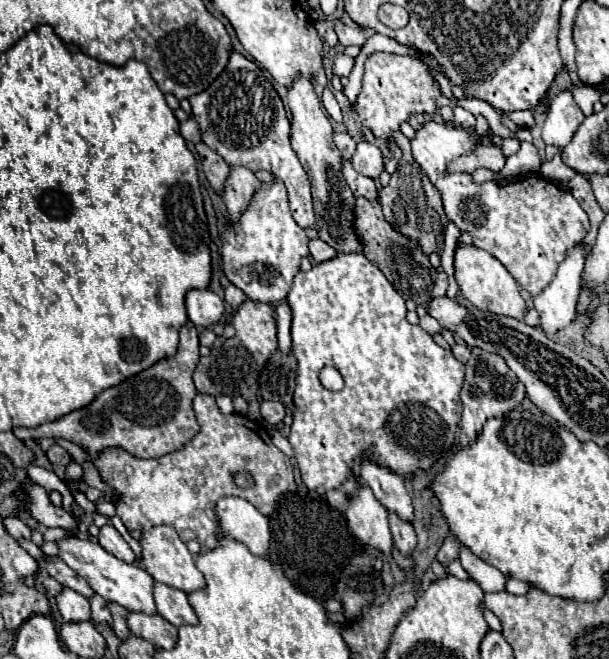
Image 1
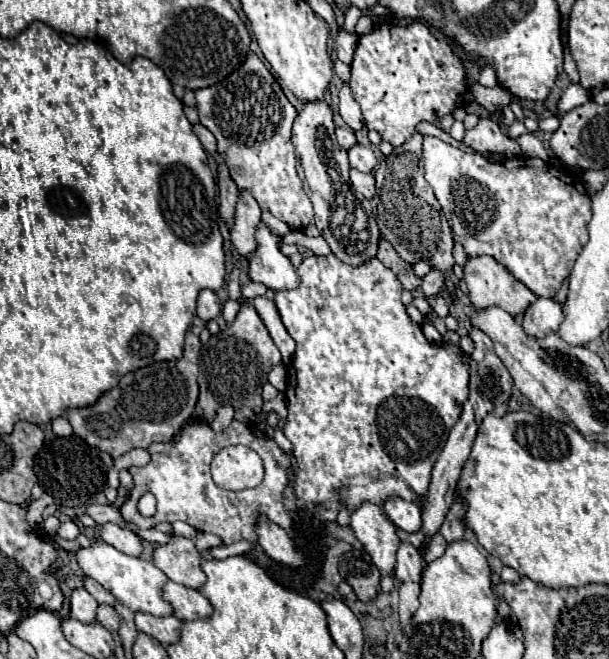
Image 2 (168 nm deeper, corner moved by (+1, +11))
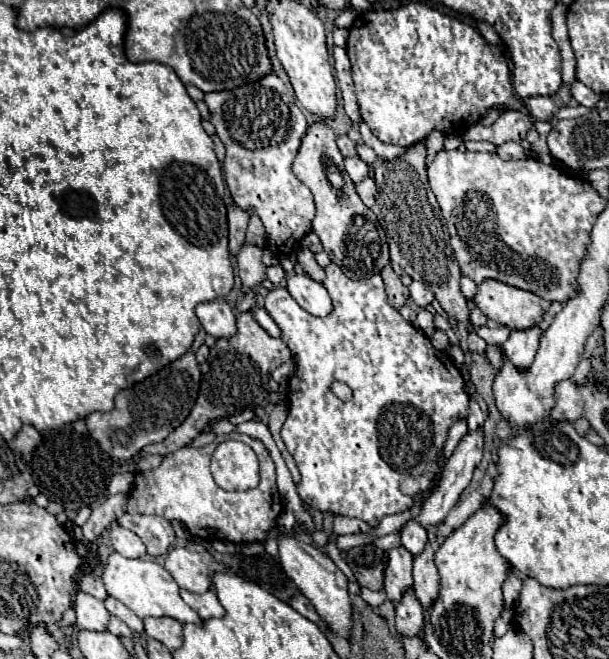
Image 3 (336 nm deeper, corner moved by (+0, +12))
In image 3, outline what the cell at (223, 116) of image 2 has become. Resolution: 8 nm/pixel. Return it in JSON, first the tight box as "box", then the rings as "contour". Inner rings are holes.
{"box":[205,74,315,256],"contour":[[[269,74],[235,90],[205,94],[205,102],[209,106],[217,136],[227,150],[223,174],[233,202],[239,206],[237,208],[231,204],[227,212],[229,252],[237,256],[239,248],[245,244],[245,230],[249,224],[247,214],[255,212],[265,226],[267,242],[275,254],[293,254],[299,240],[311,232],[311,222],[315,218],[313,194],[293,174],[293,160],[309,128],[303,112],[295,104],[293,92],[281,82],[281,78]]]}

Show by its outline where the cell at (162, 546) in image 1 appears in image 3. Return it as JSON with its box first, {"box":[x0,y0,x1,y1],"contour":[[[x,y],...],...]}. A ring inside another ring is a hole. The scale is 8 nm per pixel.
{"box":[165,546,211,594],"contour":[[[175,546],[165,558],[165,568],[175,578],[179,588],[185,588],[189,592],[203,594],[211,586],[211,572],[207,570],[207,564],[199,552]]]}

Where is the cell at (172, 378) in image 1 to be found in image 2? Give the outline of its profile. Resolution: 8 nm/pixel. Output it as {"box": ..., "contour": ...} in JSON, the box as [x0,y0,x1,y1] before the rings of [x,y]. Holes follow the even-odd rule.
{"box":[62,331,200,459],"contour":[[[188,331],[182,359],[160,361],[126,373],[118,385],[102,393],[92,407],[66,409],[62,417],[70,421],[74,435],[84,439],[90,447],[110,453],[114,459],[136,447],[146,449],[156,441],[166,443],[194,413],[198,401],[198,351],[200,339]]]}

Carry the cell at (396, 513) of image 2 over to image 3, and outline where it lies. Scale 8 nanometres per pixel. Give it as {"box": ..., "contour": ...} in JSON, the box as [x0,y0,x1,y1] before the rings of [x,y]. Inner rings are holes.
{"box":[401,520,427,556],"contour":[[[409,520],[403,528],[401,528],[401,544],[413,554],[419,556],[419,552],[423,552],[425,544],[427,544],[427,532],[423,526],[419,526],[417,522]]]}

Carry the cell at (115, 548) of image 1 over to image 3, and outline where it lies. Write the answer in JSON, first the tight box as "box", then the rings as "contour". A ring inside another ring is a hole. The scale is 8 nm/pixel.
{"box":[109,526,147,558],"contour":[[[113,526],[109,532],[109,538],[111,538],[111,546],[127,558],[141,558],[147,554],[143,540],[135,532],[123,526]]]}

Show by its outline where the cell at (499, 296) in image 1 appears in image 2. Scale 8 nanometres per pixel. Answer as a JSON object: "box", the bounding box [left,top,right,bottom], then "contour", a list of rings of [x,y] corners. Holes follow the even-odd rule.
{"box":[462,255,536,315],"contour":[[[490,255],[468,257],[468,263],[464,265],[462,281],[466,283],[468,297],[476,309],[486,309],[486,307],[496,305],[496,307],[502,307],[504,311],[508,311],[510,315],[518,315],[518,313],[524,313],[526,307],[536,299],[536,295],[522,281],[518,281],[502,263],[494,261],[494,257],[490,257]]]}

